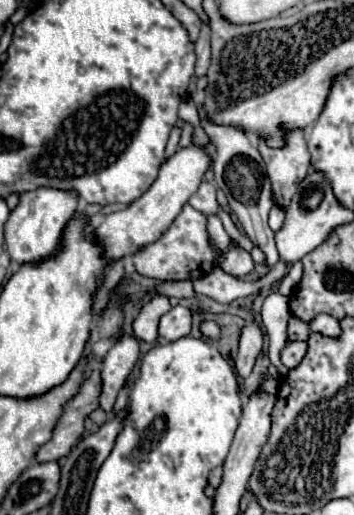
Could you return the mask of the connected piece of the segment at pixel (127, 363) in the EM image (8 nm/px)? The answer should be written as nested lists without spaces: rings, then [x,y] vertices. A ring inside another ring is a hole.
[[[121,337],[117,345],[113,345],[113,349],[105,355],[103,373],[101,373],[103,393],[99,401],[101,401],[101,409],[105,409],[107,413],[111,413],[117,393],[127,381],[129,373],[133,371],[137,359],[139,359],[139,345],[133,337]]]

